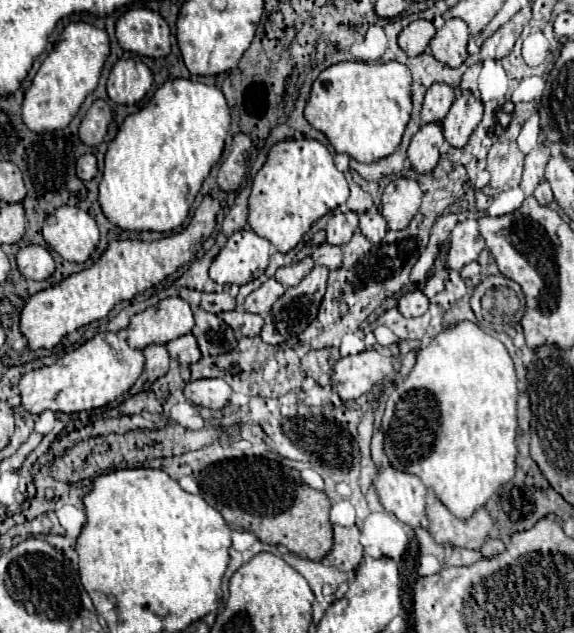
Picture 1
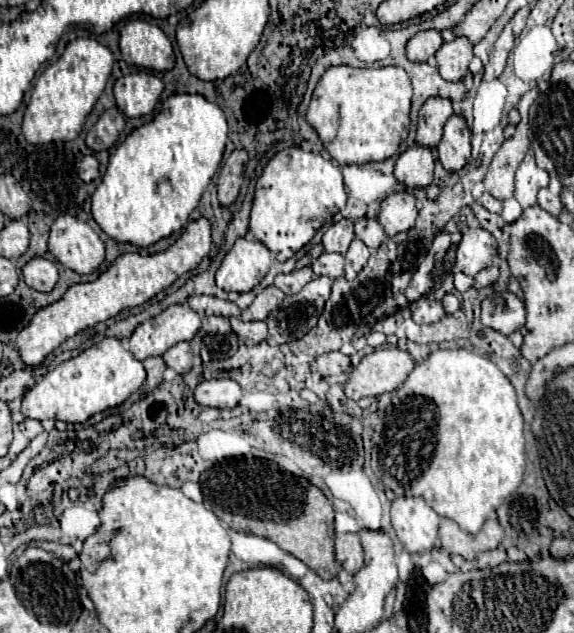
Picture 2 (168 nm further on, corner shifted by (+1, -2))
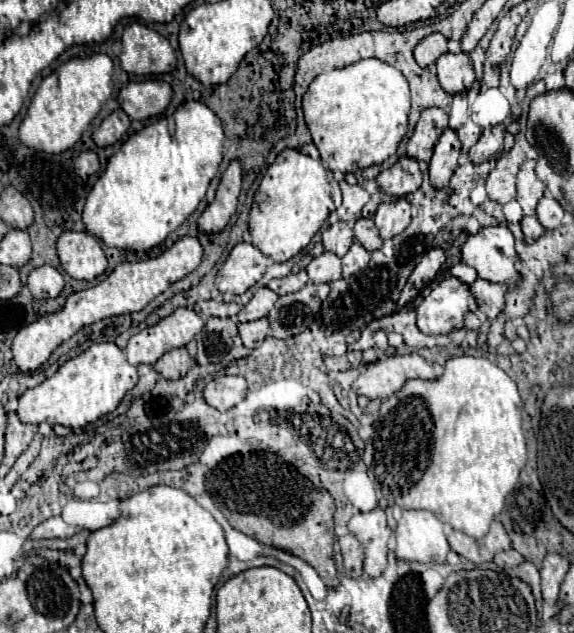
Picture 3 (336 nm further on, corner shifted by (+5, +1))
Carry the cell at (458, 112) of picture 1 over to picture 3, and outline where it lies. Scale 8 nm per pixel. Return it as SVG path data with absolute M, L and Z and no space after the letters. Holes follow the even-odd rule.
M447 128L437 144L435 144L435 152L433 158L429 162L429 182L433 188L445 188L457 168L457 160L461 156L461 142L457 138L457 134Z

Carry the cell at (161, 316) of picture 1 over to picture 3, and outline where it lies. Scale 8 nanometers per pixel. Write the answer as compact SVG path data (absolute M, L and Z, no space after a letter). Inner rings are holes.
M177 308L171 316L159 320L155 326L141 330L139 334L131 336L125 354L129 364L155 364L165 352L173 348L185 346L193 340L205 322L193 308Z

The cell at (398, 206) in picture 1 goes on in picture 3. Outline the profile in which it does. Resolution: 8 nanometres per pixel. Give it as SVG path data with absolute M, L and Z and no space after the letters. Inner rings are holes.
M397 198L393 202L383 202L383 204L379 204L373 220L375 220L375 226L379 228L383 240L393 238L409 226L411 206L405 198Z

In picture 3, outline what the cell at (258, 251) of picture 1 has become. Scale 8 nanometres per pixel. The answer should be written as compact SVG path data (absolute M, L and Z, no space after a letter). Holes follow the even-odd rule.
M249 242L237 244L229 258L225 260L223 268L217 274L217 288L221 292L231 294L243 294L251 286L255 286L261 276L265 274L267 266L271 266L273 260L267 258L261 250L257 250Z

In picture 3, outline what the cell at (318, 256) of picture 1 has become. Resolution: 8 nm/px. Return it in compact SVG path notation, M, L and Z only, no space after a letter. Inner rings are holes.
M323 252L321 256L311 260L311 264L307 266L307 274L315 284L335 282L341 278L341 258L331 252Z

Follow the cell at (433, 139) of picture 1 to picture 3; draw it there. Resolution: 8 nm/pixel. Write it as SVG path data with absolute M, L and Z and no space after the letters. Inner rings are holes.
M405 156L399 162L395 162L389 170L381 170L381 174L375 180L385 194L393 198L401 198L415 192L421 186L423 178L419 164L413 158Z

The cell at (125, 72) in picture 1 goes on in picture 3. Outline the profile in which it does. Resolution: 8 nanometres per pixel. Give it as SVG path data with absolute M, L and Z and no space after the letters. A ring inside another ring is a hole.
M145 80L129 82L119 92L119 104L133 120L147 120L165 112L171 104L173 88L167 82Z

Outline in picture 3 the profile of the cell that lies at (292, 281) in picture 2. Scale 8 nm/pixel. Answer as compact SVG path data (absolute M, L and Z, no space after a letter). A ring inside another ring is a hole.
M301 270L299 274L289 274L289 276L285 276L285 278L275 278L275 280L271 280L271 282L269 282L269 288L271 288L273 292L277 292L279 296L283 296L283 294L293 294L293 292L301 290L307 282L309 282L309 276L307 276L305 270Z

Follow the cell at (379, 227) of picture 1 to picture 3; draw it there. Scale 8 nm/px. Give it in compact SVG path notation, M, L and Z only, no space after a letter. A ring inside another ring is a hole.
M359 218L355 222L355 238L357 242L367 250L367 252L373 252L373 250L379 250L383 246L383 240L377 232L377 226L373 224L373 220L369 218Z

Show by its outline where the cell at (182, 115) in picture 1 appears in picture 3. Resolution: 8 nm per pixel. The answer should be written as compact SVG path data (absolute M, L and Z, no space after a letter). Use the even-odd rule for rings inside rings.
M201 102L183 104L173 114L173 122L173 134L163 118L129 136L89 192L83 224L103 244L133 252L151 250L181 226L205 198L223 160L221 122Z

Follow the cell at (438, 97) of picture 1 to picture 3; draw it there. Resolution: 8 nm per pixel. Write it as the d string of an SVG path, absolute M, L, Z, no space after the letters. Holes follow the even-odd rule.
M427 108L425 112L421 112L415 132L407 144L407 156L419 162L429 162L437 138L447 128L447 118L447 112L441 108Z

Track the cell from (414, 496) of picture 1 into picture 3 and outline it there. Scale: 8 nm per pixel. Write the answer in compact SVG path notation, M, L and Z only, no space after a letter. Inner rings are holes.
M403 510L395 536L395 554L401 560L445 564L447 554L451 552L443 522L427 510Z

